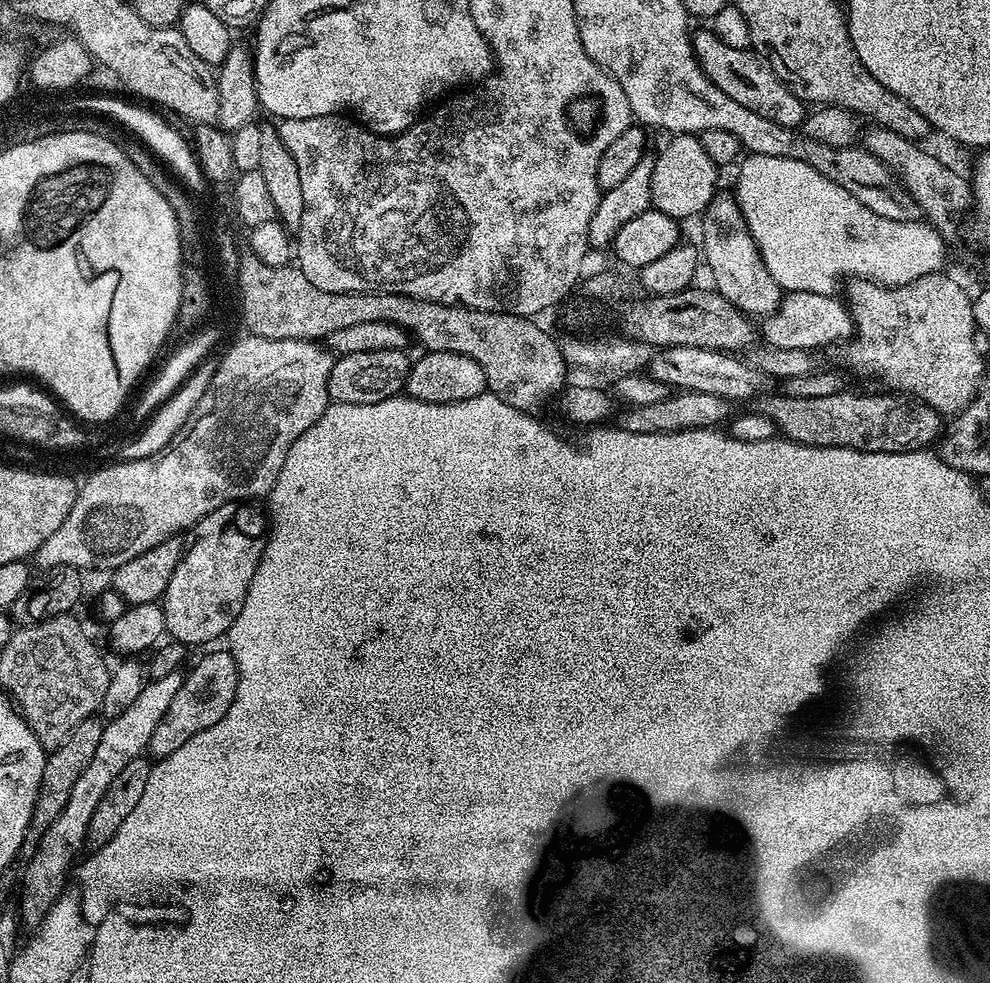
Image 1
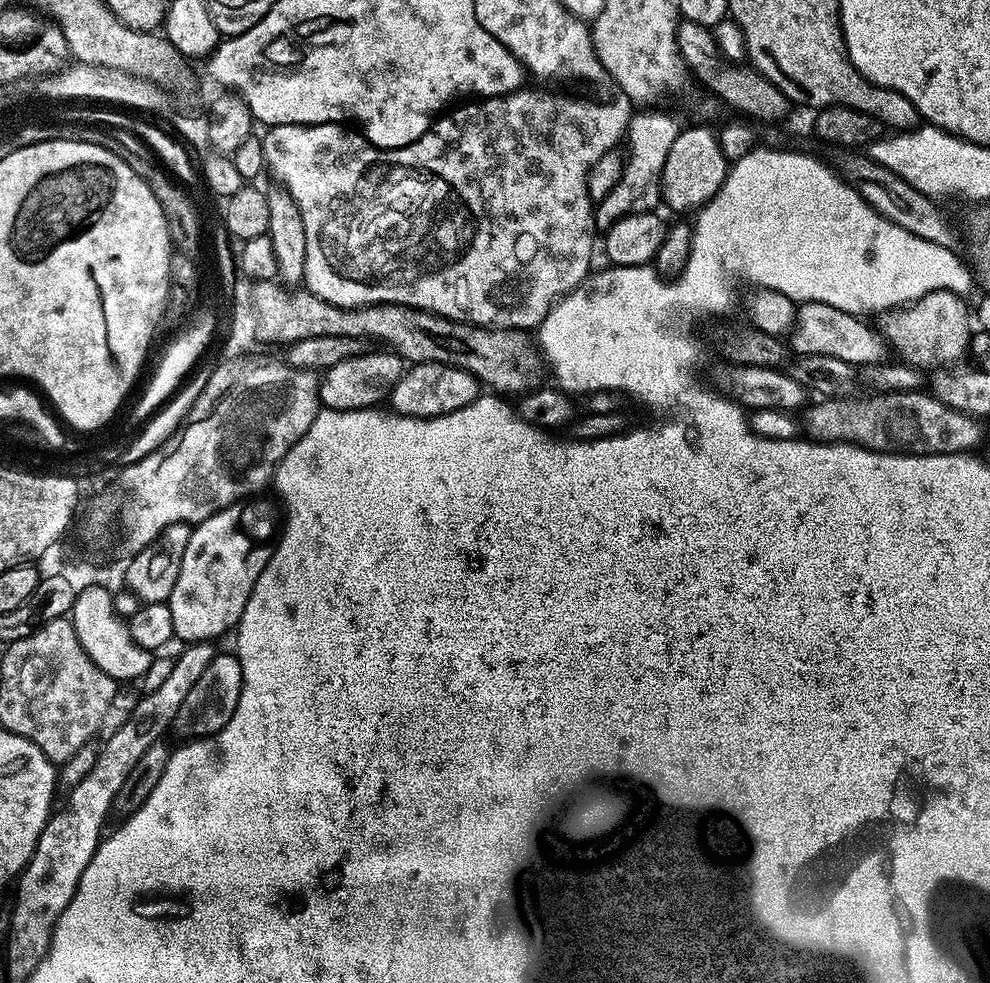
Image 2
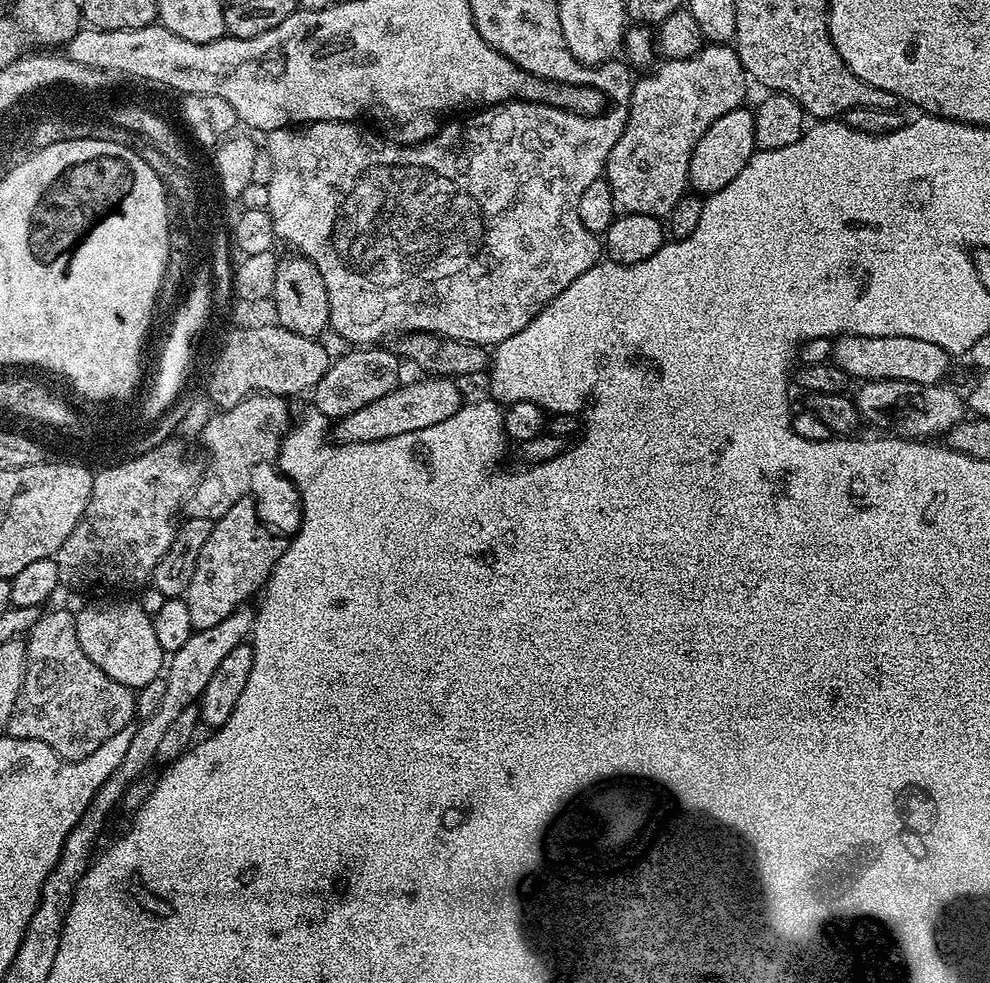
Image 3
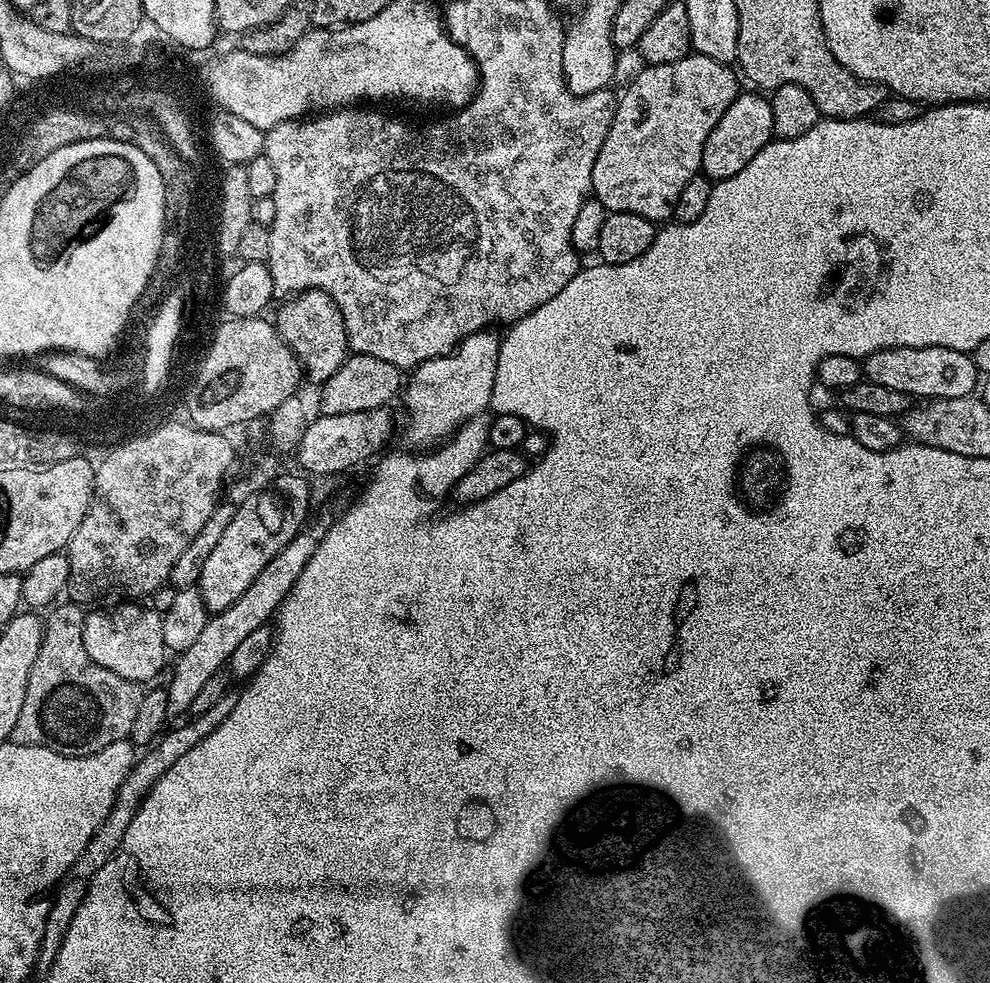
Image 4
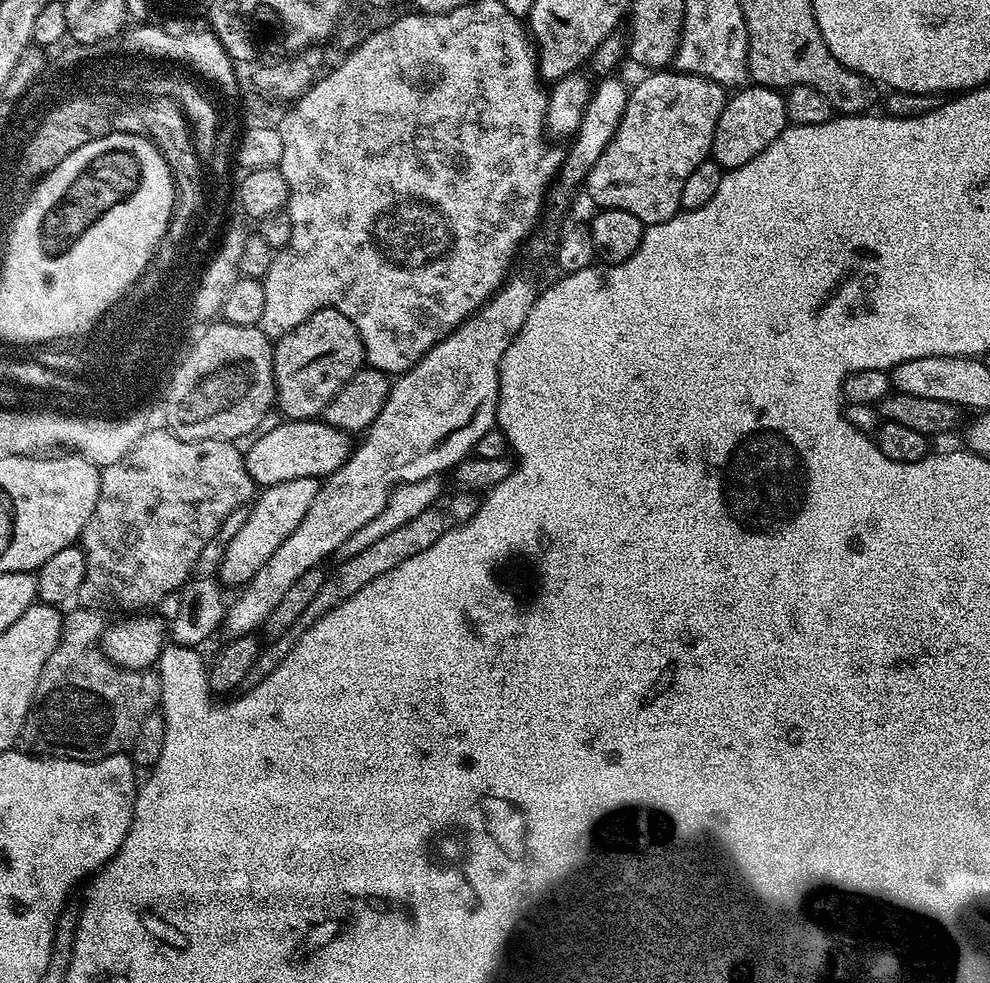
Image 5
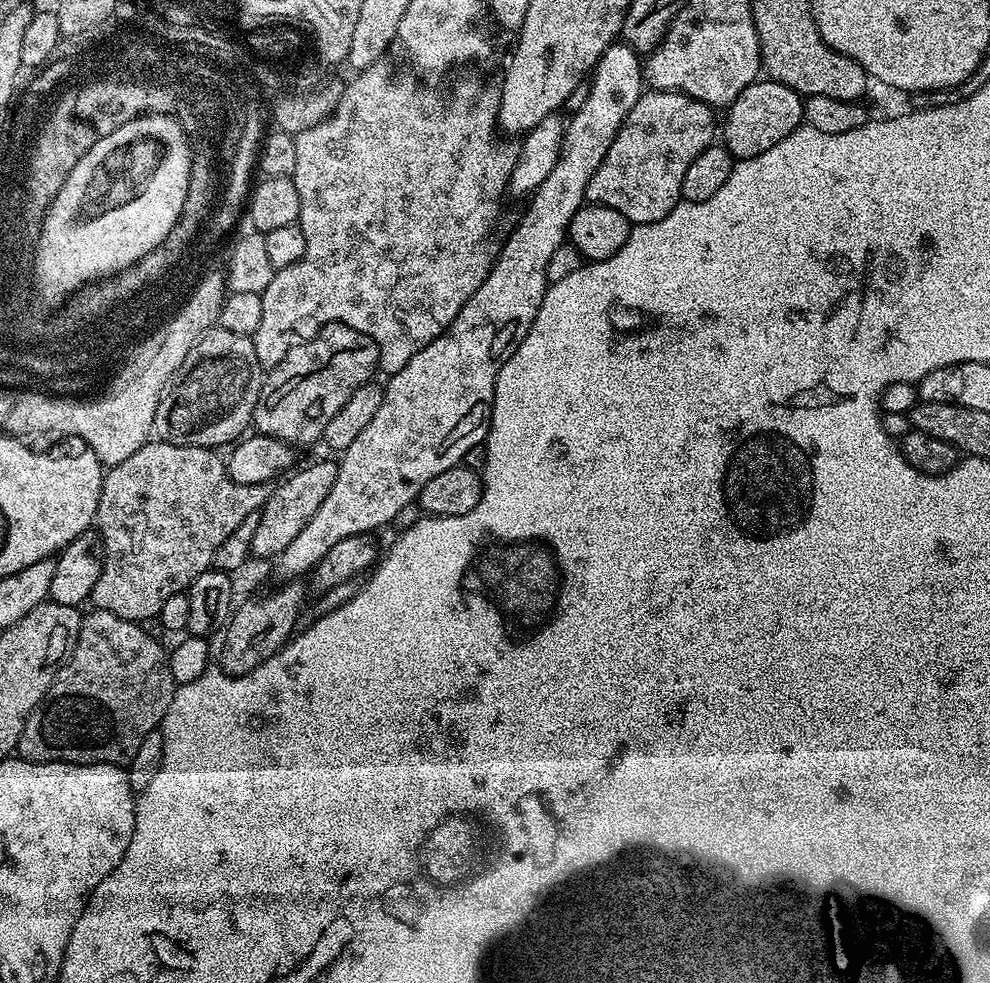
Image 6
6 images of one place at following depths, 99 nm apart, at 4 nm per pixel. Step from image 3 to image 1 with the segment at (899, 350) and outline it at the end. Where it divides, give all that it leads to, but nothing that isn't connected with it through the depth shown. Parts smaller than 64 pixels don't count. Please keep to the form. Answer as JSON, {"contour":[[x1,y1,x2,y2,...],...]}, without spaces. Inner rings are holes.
{"contour":[[788,292,783,297,776,312,773,312,763,321,765,322,764,328,762,324,763,339,774,347,786,347,793,350,799,348,819,350,818,348,824,348,827,344,836,344,839,340,841,342,847,341,854,332,852,313,848,311,847,303,843,299,836,299,835,295,827,296,826,294,814,294,813,292]]}

